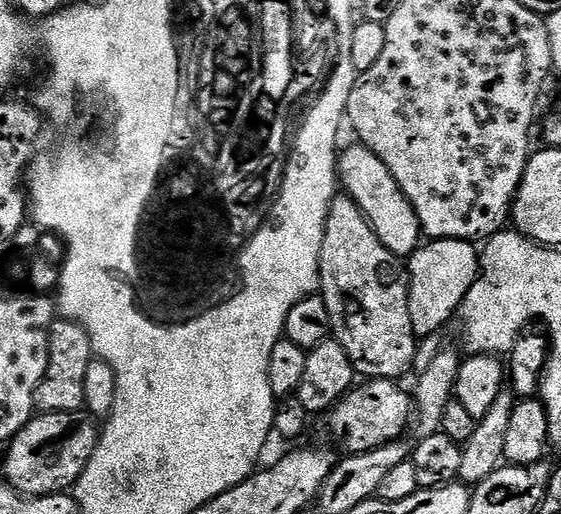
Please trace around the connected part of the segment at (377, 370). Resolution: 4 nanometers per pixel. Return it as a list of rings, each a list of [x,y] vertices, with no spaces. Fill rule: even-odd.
[[[345,194],[335,195],[334,201],[330,203],[318,274],[320,295],[328,306],[330,315],[330,331],[333,339],[344,346],[348,358],[354,364],[355,373],[359,377],[372,380],[401,381],[401,376],[414,368],[420,343],[419,337],[412,330],[412,318],[408,318],[407,265],[394,256],[392,250],[388,250],[384,242],[380,242],[380,238],[376,238],[365,214]]]

